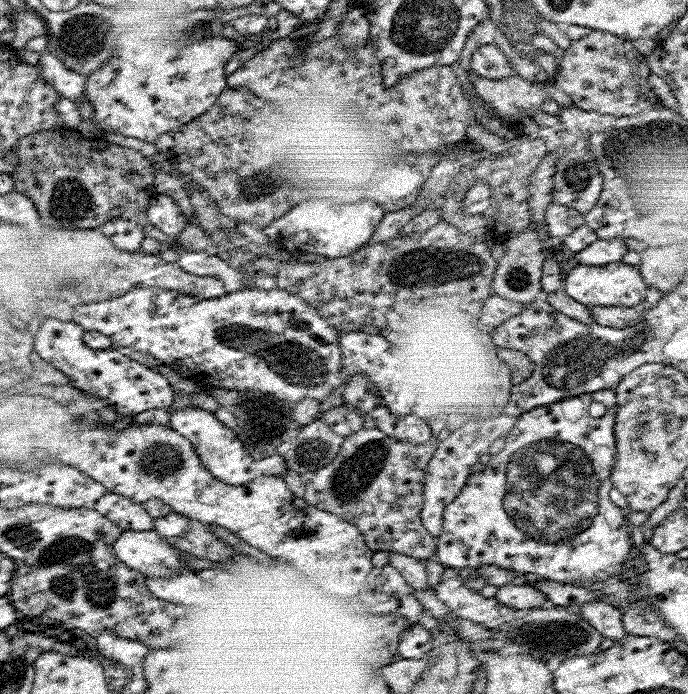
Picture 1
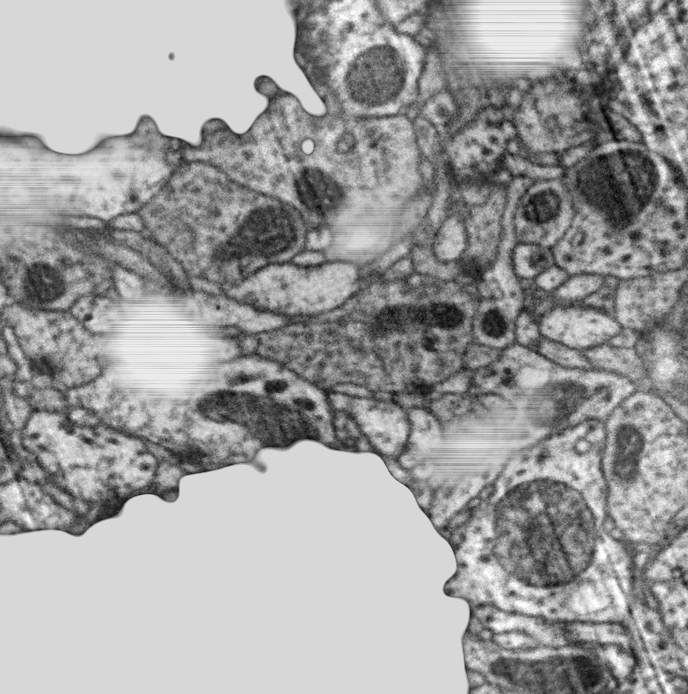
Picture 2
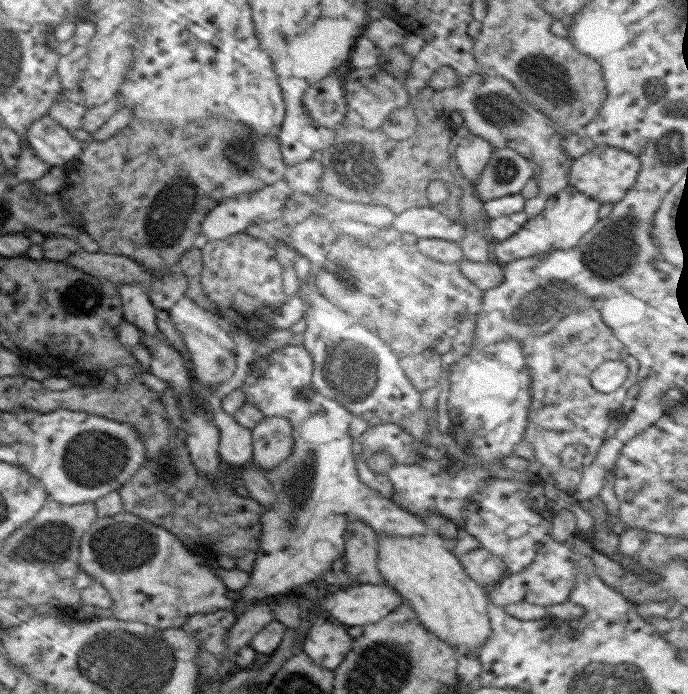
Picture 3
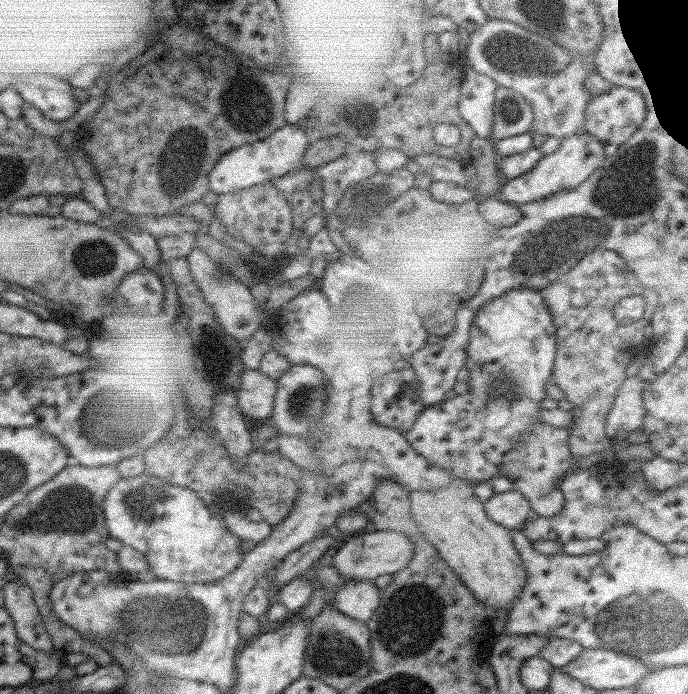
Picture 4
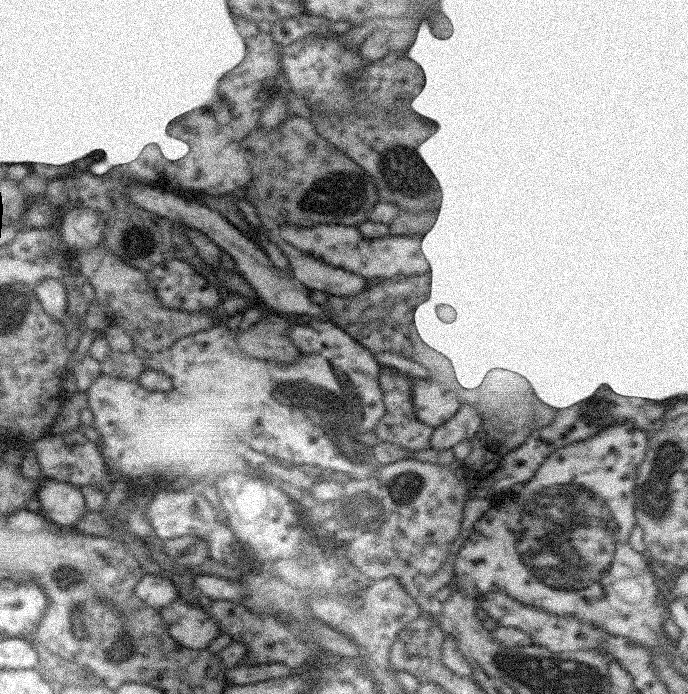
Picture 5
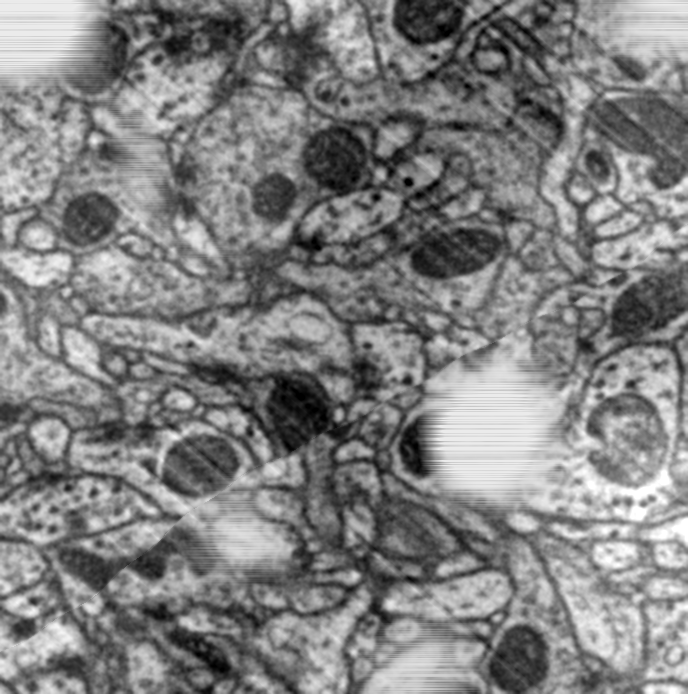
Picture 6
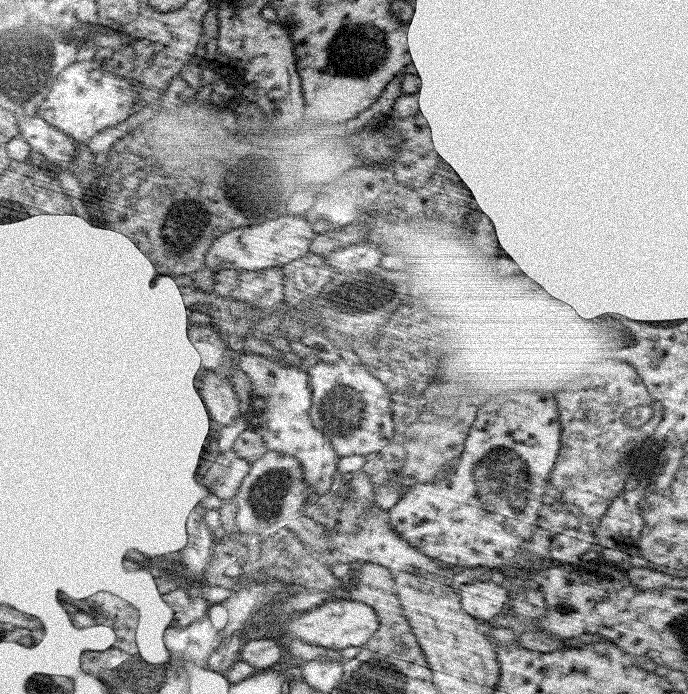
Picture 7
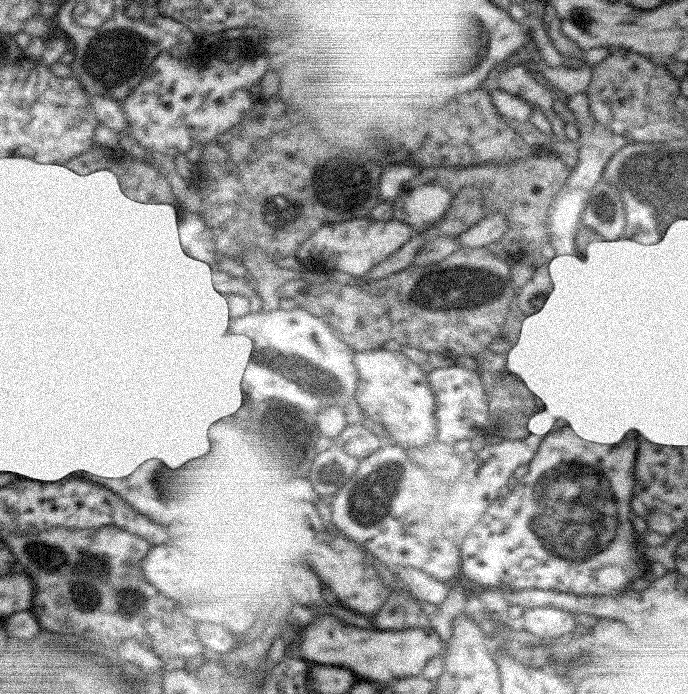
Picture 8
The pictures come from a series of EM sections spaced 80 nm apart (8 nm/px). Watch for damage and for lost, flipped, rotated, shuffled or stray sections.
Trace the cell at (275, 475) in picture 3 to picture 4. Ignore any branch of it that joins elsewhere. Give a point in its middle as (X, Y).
(189, 630)

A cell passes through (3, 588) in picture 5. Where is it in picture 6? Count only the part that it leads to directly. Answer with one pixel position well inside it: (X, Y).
(45, 598)

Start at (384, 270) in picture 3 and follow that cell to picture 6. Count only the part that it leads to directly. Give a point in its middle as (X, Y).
(508, 314)

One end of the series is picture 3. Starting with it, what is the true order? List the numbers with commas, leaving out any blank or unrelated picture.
3, 4, 7, 6, 8, 1, 2, 5

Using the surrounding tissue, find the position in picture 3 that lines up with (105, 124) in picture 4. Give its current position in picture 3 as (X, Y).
(97, 164)

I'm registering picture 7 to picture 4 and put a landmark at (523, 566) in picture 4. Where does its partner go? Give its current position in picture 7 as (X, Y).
(490, 657)

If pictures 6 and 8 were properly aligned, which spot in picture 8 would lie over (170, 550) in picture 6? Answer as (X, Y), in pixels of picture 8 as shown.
(107, 577)

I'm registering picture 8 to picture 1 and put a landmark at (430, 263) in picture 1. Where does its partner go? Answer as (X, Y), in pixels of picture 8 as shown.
(457, 284)

